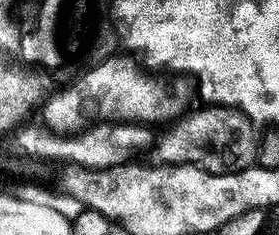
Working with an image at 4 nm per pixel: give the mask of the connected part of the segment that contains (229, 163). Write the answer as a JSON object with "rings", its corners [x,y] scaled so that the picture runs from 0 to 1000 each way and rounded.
{"rings":[[[728,451],[703,477],[674,472],[609,532],[588,579],[559,591],[552,677],[573,698],[688,698],[763,745],[864,728],[918,694],[928,660],[932,583],[914,579],[918,532],[849,460],[810,451]]]}

